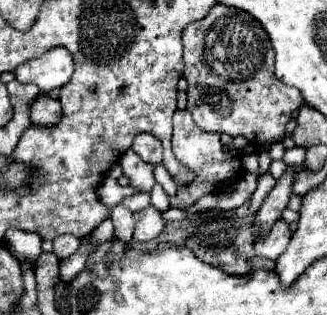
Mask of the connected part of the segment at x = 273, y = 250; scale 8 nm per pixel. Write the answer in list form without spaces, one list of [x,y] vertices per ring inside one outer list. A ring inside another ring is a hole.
[[[277,219],[273,223],[273,229],[261,237],[261,241],[255,241],[255,253],[265,259],[277,259],[281,253],[285,253],[287,245],[291,241],[289,225],[283,219]]]

